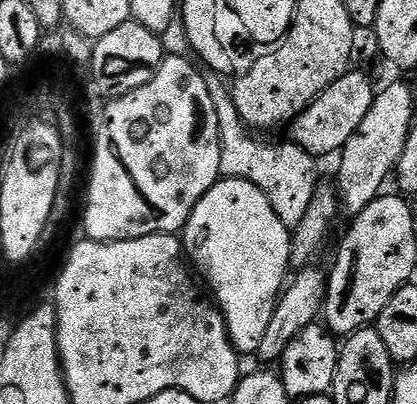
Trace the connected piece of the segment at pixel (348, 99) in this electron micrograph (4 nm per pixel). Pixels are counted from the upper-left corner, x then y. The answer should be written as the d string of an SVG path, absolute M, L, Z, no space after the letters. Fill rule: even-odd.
M349 71L340 76L333 85L326 87L318 99L314 99L305 109L291 122L291 144L302 147L311 157L323 159L327 153L339 154L344 144L358 131L362 119L366 119L366 111L374 103L377 90L372 89L372 81L364 73Z

